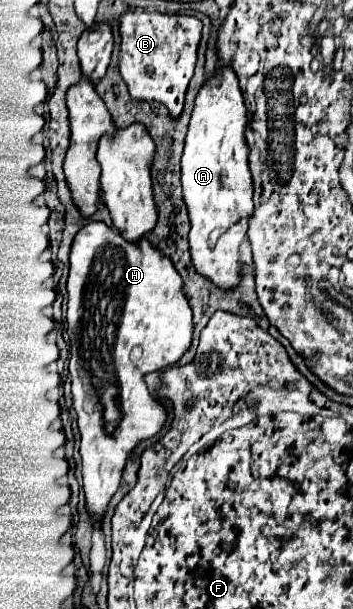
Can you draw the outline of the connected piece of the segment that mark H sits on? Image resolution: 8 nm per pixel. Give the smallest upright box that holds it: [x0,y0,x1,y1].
[67,221,193,523]

